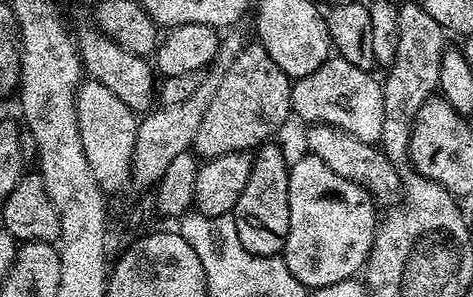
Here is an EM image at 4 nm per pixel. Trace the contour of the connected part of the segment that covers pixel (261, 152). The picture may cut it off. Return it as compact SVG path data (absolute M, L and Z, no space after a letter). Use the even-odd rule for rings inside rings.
M268 142L254 153L249 182L233 213L241 246L258 256L278 256L289 234L289 160L275 142Z

